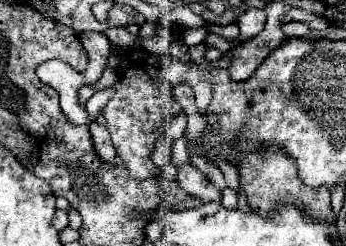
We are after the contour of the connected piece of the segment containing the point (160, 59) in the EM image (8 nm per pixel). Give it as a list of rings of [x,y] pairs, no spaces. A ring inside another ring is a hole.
[[[120,49],[118,51],[118,65],[116,65],[116,83],[112,85],[114,87],[114,97],[102,107],[102,115],[106,117],[106,127],[110,131],[110,137],[112,137],[112,145],[116,145],[116,153],[118,157],[124,161],[128,173],[136,179],[148,179],[148,177],[140,177],[140,167],[146,167],[146,165],[154,165],[150,155],[152,155],[152,149],[154,149],[154,141],[156,137],[160,135],[162,127],[166,125],[166,121],[170,117],[176,117],[182,113],[182,109],[174,109],[172,103],[174,103],[174,87],[180,85],[180,83],[188,83],[186,81],[186,73],[188,69],[192,67],[192,63],[186,63],[186,61],[180,61],[178,57],[172,57],[172,55],[152,55],[144,49]]]

